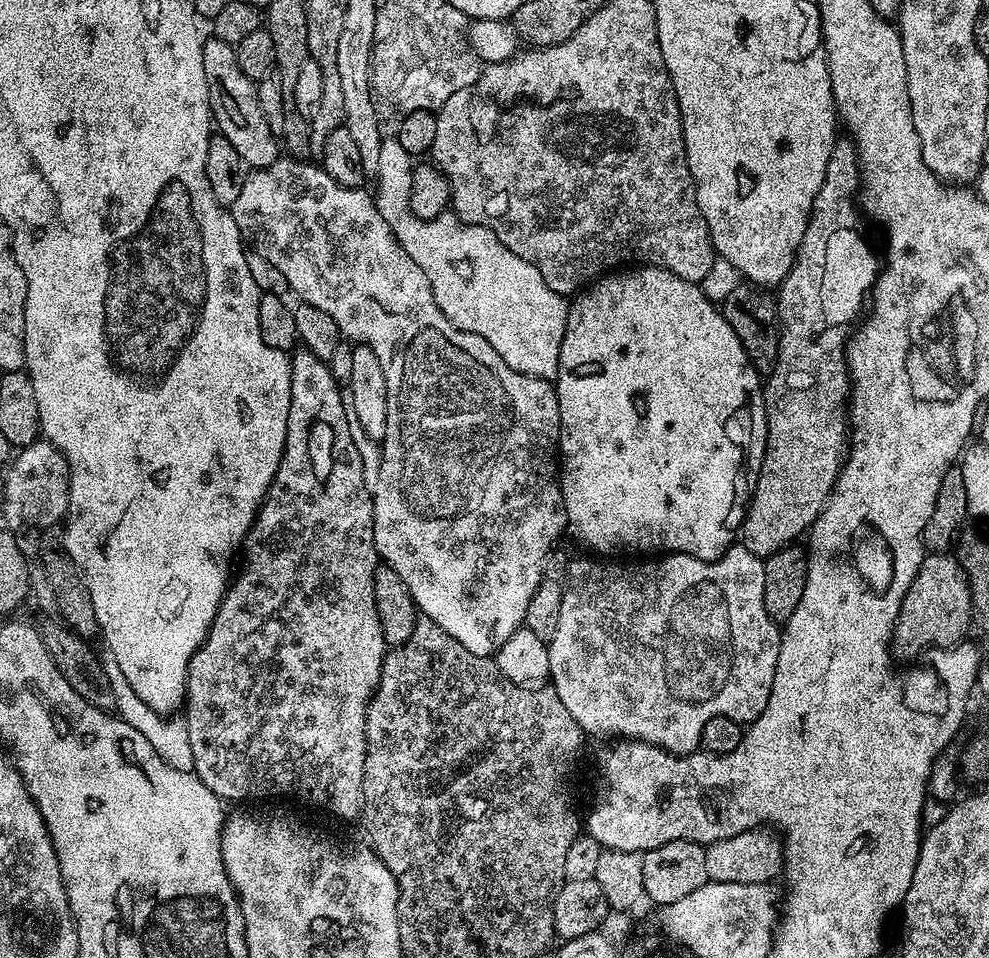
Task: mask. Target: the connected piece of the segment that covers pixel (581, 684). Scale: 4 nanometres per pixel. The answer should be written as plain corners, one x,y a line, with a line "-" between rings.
737,542
737,543
735,543
735,544
733,544
733,545
732,545
732,547
731,547
731,548
729,548
729,549
728,549
728,552
727,552
727,553
726,553
726,555
725,555
725,556
723,556
723,557
722,557
722,558
718,558
718,559
717,559
717,560
699,560
699,559
698,559
698,558
694,558
694,557
693,557
693,556
681,556
681,555
679,555
679,554
664,554
664,555
661,555
661,556
660,556
660,557
659,557
659,558
640,558
640,559
637,559
637,560
636,560
636,561
635,561
635,562
628,562
628,563
632,563
632,564
623,564
623,563
624,563
624,562
625,562
625,561
624,561
624,560
623,560
623,559
620,559
620,558
588,558
588,559
592,559
592,560
576,560
576,558
572,558
572,559
569,559
569,562
568,562
568,574
567,574
567,576
565,576
565,578
564,578
564,593
563,593
563,594
562,594
562,610
558,610
558,630
554,630
554,638
553,638
553,639
552,639
552,640
550,640
550,641
547,641
547,645
548,645
548,653
549,653
549,654
550,654
550,686
551,686
551,687
552,687
552,688
553,688
553,690
554,690
554,691
556,691
556,693
557,693
557,694
558,694
558,698
562,698
562,706
566,706
566,710
570,710
570,714
571,714
571,716
573,716
573,717
574,717
574,722
578,722
578,726
579,726
579,727
580,727
580,728
583,728
583,729
584,729
584,731
585,731
585,733
588,733
588,734
591,734
591,735
592,735
592,732
593,732
593,734
594,734
594,735
596,735
596,736
612,736
612,737
608,737
608,738
627,738
627,739
629,739
629,740
641,740
641,741
642,741
642,742
646,742
646,743
647,743
647,744
653,744
653,745
654,745
654,746
658,746
658,747
659,747
659,748
665,748
665,749
666,749
666,750
667,750
667,751
668,751
668,752
672,752
672,753
674,753
674,755
675,755
675,756
687,756
687,755
689,755
689,754
692,754
692,753
695,753
695,752
696,752
696,751
697,751
697,749
699,749
699,748
700,748
700,735
701,735
701,734
702,734
702,726
706,726
706,722
710,722
710,718
714,718
714,717
715,717
715,716
725,716
725,717
726,717
726,718
730,718
730,719
731,719
731,720
739,720
739,721
741,721
741,722
751,722
751,721
753,721
753,720
756,720
756,719
757,719
757,718
758,718
758,714
762,714
762,710
766,710
766,702
767,702
767,701
768,701
768,699
769,699
769,698
770,698
770,686
774,686
774,666
778,666
778,650
779,650
779,649
780,649
780,633
781,633
781,631
782,631
782,628
781,628
781,625
780,625
780,624
779,624
779,623
776,623
776,622
775,622
775,620
772,620
772,618
771,618
771,616
770,616
770,614
768,614
768,613
767,613
767,612
766,612
766,607
765,607
765,603
764,603
764,601
763,601
763,583
764,583
764,581
765,581
765,575
764,575
764,574
763,574
763,566
764,566
764,560
763,560
763,559
761,559
761,557
758,557
758,556
755,556
755,554
754,554
754,553
752,553
752,552
751,552
751,551
750,551
750,550
746,550
746,549
745,549
745,548
744,548
744,545
743,545
743,543
740,543
740,542

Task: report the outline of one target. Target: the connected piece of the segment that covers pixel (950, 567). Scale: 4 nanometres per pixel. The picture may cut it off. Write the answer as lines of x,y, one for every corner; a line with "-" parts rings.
948,552
925,555
898,610
898,618
892,631
895,655
908,660
919,652
924,654
933,648
951,648
967,637
964,635
968,632
968,623
971,625
973,620
972,591
960,561

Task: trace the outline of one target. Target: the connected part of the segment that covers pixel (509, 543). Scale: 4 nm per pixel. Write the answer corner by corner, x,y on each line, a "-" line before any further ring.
278,158
268,168
258,168
249,171
244,177
244,185
238,193
238,198
230,206
230,215
233,224
238,226
241,237
248,238
252,235
251,247
258,253
262,254
262,258
266,258
271,262
277,270
282,273
282,278
286,278
289,289
294,293
297,292
299,299
305,304
324,310
334,322
337,324
337,330
341,337
347,338
352,342
367,344
370,350
374,350
374,355
378,357
378,362
382,366
382,374
386,374
386,434
382,441
384,449
380,452
380,469
377,470
376,476
374,472
374,487
372,488
372,501
374,502
374,518
372,525
374,526
374,546
376,547
376,555
383,563
388,564
394,570
398,570
398,578
402,578
402,582
406,582
406,586
410,590
410,594
414,598
417,609
427,619
433,620
438,626
442,626
442,630
446,630
446,634
450,634
450,638
454,638
466,646
466,650
470,650
470,654
478,654
479,656
491,657
497,649
500,648
502,642
506,642
506,638
510,638
510,634
517,632
522,627
526,618
526,610
530,604
530,598
534,598
534,590
538,590
540,585
540,574
544,560
557,547
556,539
560,535
565,535
568,527
568,519
566,518
566,510
564,509
564,499
560,493
560,482
558,479
558,441
560,439
560,411
558,410
558,398
556,397
555,387
549,381
531,376
530,374
522,374
518,370
510,370
510,366
506,366
506,362
502,362
502,358
498,354
498,350
494,350
494,346
490,346
490,342
486,342
486,338
482,338
478,334
470,334
462,331
458,326
454,326
446,318
446,314
442,314
442,310
436,304
434,294
430,290
430,282
426,278
426,274
422,274
422,266
418,266
418,262
414,262
414,258
410,258
410,254
406,254
406,250
402,250
402,246
396,240
396,236
390,230
390,226
386,222
386,218
382,218
382,214
378,210
376,201
371,191
364,192
363,187
347,188
338,182
334,182
334,178
330,178
330,174
326,174
319,163
309,162
304,158

